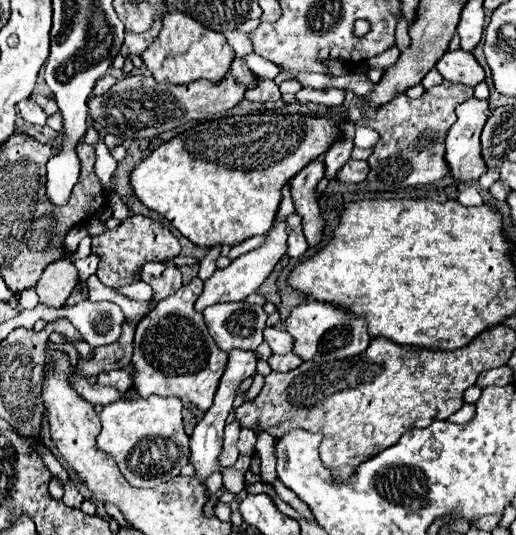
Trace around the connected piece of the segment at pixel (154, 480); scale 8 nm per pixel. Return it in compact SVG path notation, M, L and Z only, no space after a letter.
M149 396L139 400L117 400L101 410L103 430L97 448L109 454L131 486L155 488L171 480L189 462L189 436L183 428L183 402L179 398Z

